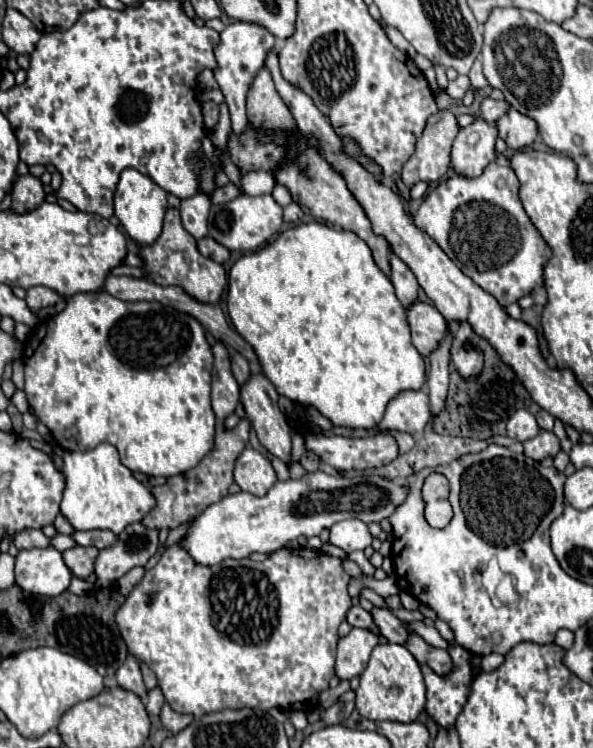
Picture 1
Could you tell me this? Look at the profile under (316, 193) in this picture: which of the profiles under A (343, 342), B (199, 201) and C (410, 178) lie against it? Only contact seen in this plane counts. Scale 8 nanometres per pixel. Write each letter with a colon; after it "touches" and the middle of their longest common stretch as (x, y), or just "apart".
A: touches (359, 237)
B: apart
C: apart

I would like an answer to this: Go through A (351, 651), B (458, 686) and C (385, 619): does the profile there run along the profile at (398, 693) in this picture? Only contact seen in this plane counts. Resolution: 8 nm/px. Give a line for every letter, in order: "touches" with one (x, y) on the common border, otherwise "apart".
A: touches (368, 659)
B: touches (424, 684)
C: touches (396, 643)

